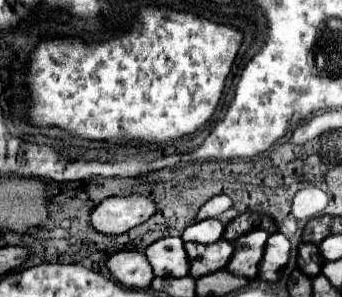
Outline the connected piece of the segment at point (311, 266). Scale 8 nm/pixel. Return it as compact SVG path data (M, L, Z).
M302 243L300 253L298 253L300 271L306 273L308 277L316 277L316 275L320 275L322 265L324 265L324 259L322 259L318 247L314 243Z

